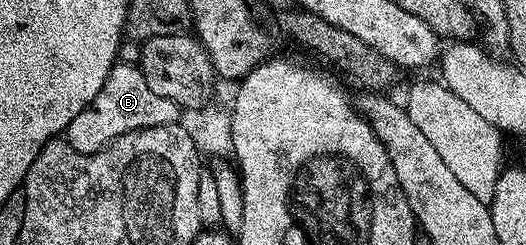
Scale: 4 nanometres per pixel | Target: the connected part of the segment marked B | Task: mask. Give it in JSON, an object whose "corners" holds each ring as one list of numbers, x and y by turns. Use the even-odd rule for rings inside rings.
{"corners":[[125,60,114,63,108,72,108,80,104,80,104,88,96,92,96,96,68,124,64,132,64,140,76,152,91,154,100,152,112,140,124,136,133,130,140,128,156,128,164,124,172,124,179,121,180,107,172,100,164,100,164,96,156,96,152,88,148,88,148,80,144,80,142,71,137,65,130,66]]}

